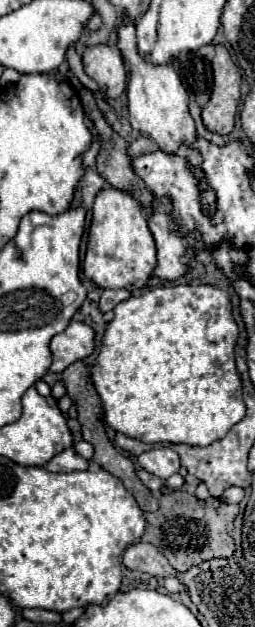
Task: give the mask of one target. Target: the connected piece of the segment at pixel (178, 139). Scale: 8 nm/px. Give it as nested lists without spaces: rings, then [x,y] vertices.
[[[125,21],[121,23],[117,47],[121,49],[123,57],[127,59],[129,71],[131,71],[129,87],[127,87],[131,127],[137,129],[141,135],[153,139],[161,151],[187,159],[191,173],[199,181],[201,209],[203,209],[203,213],[213,215],[217,209],[217,197],[215,197],[215,191],[207,185],[205,173],[201,169],[201,161],[203,161],[201,153],[193,147],[193,143],[197,141],[197,133],[195,133],[195,123],[193,123],[189,109],[187,109],[189,95],[187,95],[181,79],[177,77],[177,73],[173,71],[171,65],[151,65],[145,59],[141,59],[141,55],[137,53],[137,43],[135,43],[135,27],[131,23],[125,23]]]

